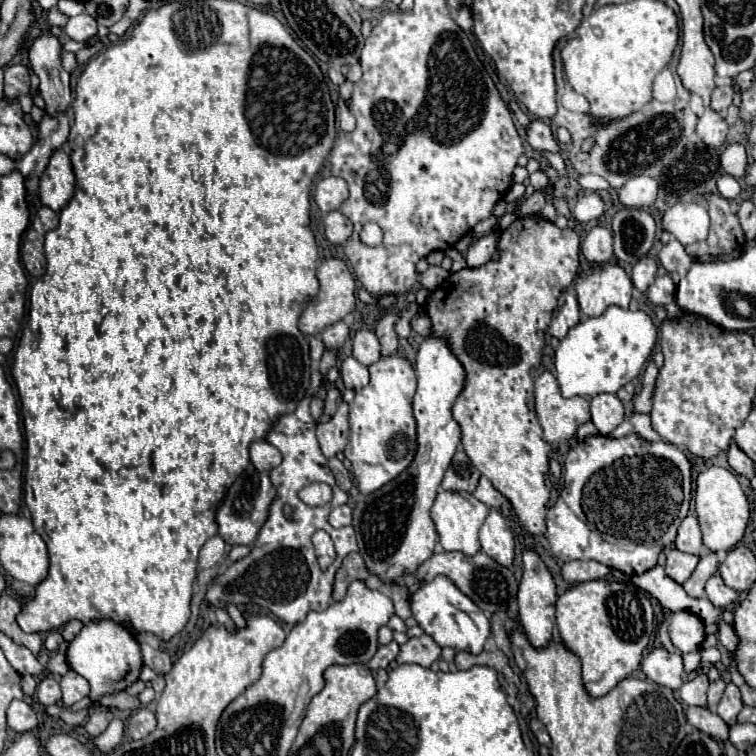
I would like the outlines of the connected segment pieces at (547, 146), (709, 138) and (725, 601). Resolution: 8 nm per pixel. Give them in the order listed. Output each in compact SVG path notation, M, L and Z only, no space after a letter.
M534 119L530 131L526 133L526 141L536 149L536 151L550 151L550 153L560 153L560 145L554 139L550 127L544 121Z
M708 109L700 119L698 119L698 127L696 133L700 135L700 139L708 145L708 147L720 147L726 141L726 133L728 133L728 125L724 121L724 117L712 109Z
M714 575L714 577L708 579L708 583L706 583L706 597L718 609L726 609L726 607L734 605L740 599L740 595L734 589L724 585L720 575Z

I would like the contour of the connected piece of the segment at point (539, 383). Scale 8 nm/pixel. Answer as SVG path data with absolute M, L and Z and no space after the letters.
M544 371L534 381L536 415L544 429L546 443L562 443L574 437L576 429L590 421L590 405L584 397L566 399L560 395L558 381L550 371Z

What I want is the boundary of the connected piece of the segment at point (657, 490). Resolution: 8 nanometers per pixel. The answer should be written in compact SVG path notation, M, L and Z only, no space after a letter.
M594 435L570 449L563 470L558 501L548 509L546 535L552 555L560 561L598 561L626 575L642 575L652 569L658 555L674 543L680 521L688 515L692 467L686 455L670 443L648 443L638 435L622 439Z

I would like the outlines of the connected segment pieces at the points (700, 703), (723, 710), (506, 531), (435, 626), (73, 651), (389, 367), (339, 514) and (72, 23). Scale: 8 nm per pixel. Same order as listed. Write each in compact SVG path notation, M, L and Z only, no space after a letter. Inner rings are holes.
M698 671L696 679L684 683L678 691L678 697L686 705L696 705L696 707L706 707L706 691L708 691L708 677Z
M728 683L726 685L726 691L724 691L724 697L718 705L718 715L724 719L726 725L734 725L736 723L736 717L738 713L742 711L742 699L740 699L740 691L734 683Z
M492 509L480 529L482 551L496 563L510 567L514 561L514 537L506 519L498 509Z
M438 575L430 583L422 583L416 593L410 595L410 609L416 623L430 635L440 647L452 647L456 651L468 651L478 655L490 637L490 621L448 577Z
M102 619L96 623L84 625L84 629L70 641L68 647L68 665L72 671L88 679L90 683L90 699L98 701L106 693L124 691L132 685L140 675L140 645L134 635L130 635L122 625Z
M382 355L368 367L370 383L350 403L350 437L344 457L350 459L364 495L378 491L396 479L416 457L416 419L412 415L412 397L416 393L416 375L410 361L402 355Z
M340 505L340 507L336 507L336 509L330 513L328 521L330 521L332 527L346 527L346 525L350 525L350 523L352 523L352 509L350 509L350 505Z
M80 13L76 17L70 17L68 23L66 23L66 35L74 41L88 41L92 35L98 33L98 27L96 27L96 21L88 15L88 13Z

